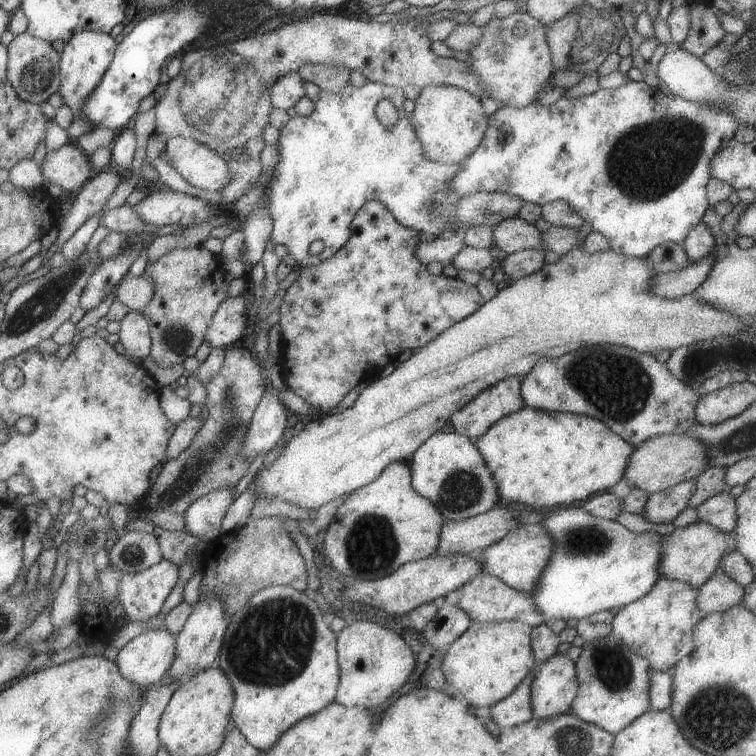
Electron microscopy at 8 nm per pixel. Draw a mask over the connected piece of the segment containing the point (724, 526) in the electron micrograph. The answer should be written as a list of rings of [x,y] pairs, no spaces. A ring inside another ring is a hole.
[[[729,490],[711,496],[694,508],[693,512],[697,520],[723,533],[732,533],[737,523],[736,499],[729,495]]]

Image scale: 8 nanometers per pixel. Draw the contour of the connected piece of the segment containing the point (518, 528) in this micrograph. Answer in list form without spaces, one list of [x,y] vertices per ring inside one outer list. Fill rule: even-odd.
[[[520,523],[506,533],[504,538],[475,552],[472,556],[481,564],[484,573],[500,578],[514,590],[531,593],[543,573],[543,568],[547,567],[552,553],[552,537],[547,529],[540,523],[531,525]]]

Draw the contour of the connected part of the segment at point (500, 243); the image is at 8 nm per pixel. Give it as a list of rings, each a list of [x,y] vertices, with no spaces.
[[[520,217],[504,219],[492,228],[495,245],[508,255],[524,249],[546,250],[543,232]]]

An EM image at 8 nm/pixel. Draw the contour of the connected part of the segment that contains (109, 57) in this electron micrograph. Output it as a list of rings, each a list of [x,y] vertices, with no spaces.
[[[80,31],[65,44],[59,64],[61,85],[59,92],[63,104],[71,108],[74,116],[81,114],[84,103],[89,94],[96,90],[103,79],[104,73],[113,61],[117,44],[110,33],[104,34],[96,31]]]

